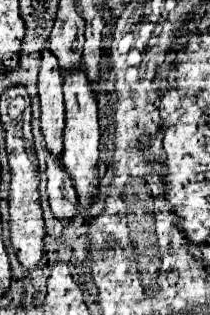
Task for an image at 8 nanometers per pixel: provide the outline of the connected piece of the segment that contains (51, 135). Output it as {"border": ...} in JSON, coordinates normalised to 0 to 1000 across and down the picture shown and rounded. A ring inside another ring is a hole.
{"border":[[[210,156],[190,168],[190,232],[181,232],[181,302],[190,302],[190,397],[238,486],[295,486],[295,416],[305,416],[305,321],[295,321],[295,238],[276,187],[248,162]]]}

